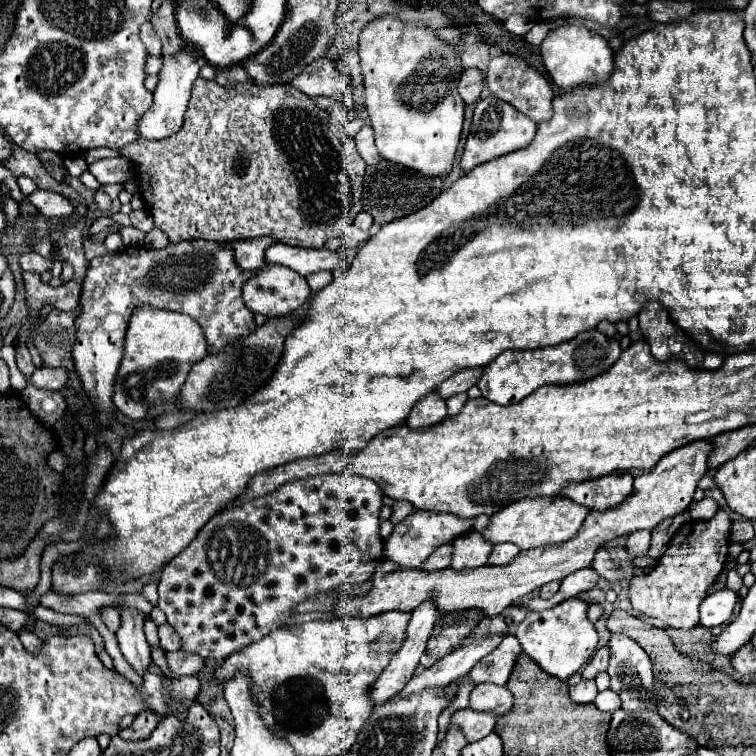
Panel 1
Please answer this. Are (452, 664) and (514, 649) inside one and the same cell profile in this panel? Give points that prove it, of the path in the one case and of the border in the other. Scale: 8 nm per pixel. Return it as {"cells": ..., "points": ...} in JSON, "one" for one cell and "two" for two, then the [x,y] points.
{"cells":"two","points":[[468,675],[468,672],[480,660],[484,659],[484,656],[495,650],[497,645],[500,645],[503,636]]}

